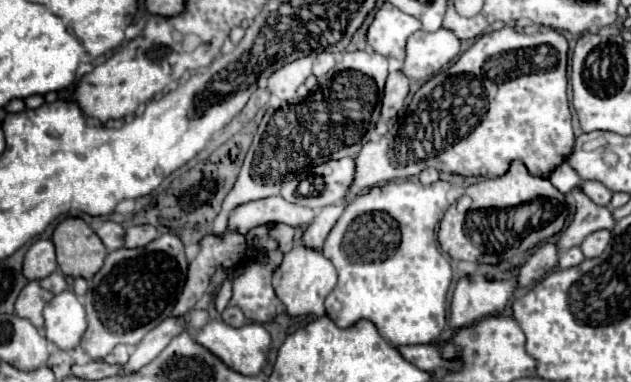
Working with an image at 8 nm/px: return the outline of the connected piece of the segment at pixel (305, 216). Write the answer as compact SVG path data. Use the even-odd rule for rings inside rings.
M270 196L264 200L254 200L236 206L228 218L228 230L246 236L250 230L272 222L284 222L294 228L300 228L302 224L310 224L312 220L314 212L310 208L292 204L282 196Z

